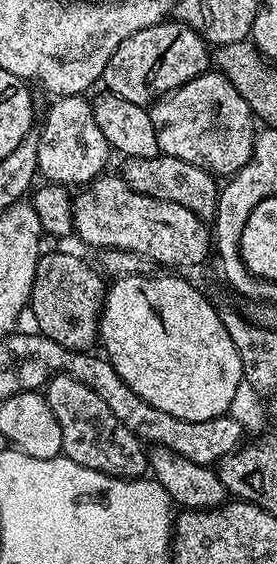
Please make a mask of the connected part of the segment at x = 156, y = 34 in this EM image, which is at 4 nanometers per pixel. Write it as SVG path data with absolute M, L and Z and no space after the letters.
M164 20L141 32L133 32L129 40L122 42L117 52L113 52L101 82L102 85L107 85L104 87L110 93L121 96L121 100L129 100L147 108L178 86L193 80L198 74L208 73L208 70L209 43L183 22Z

